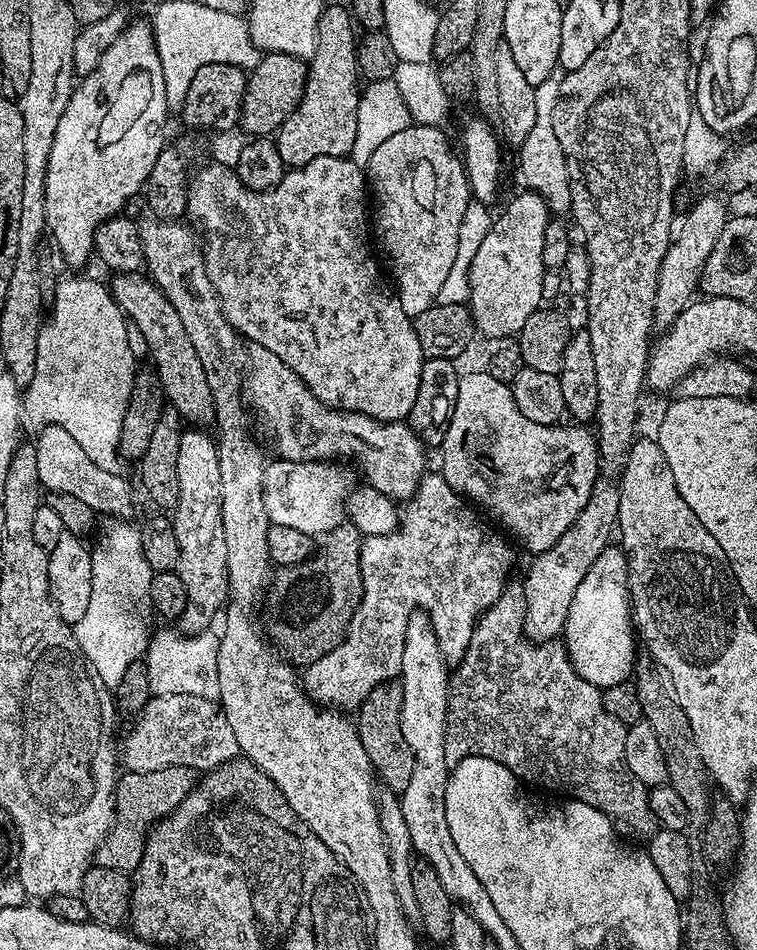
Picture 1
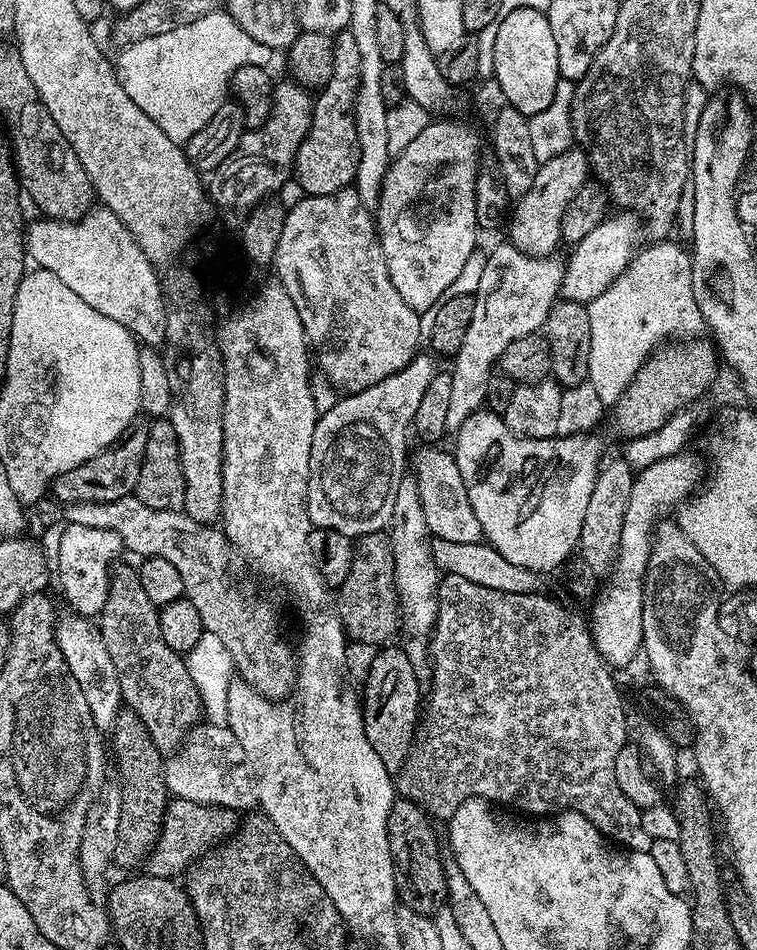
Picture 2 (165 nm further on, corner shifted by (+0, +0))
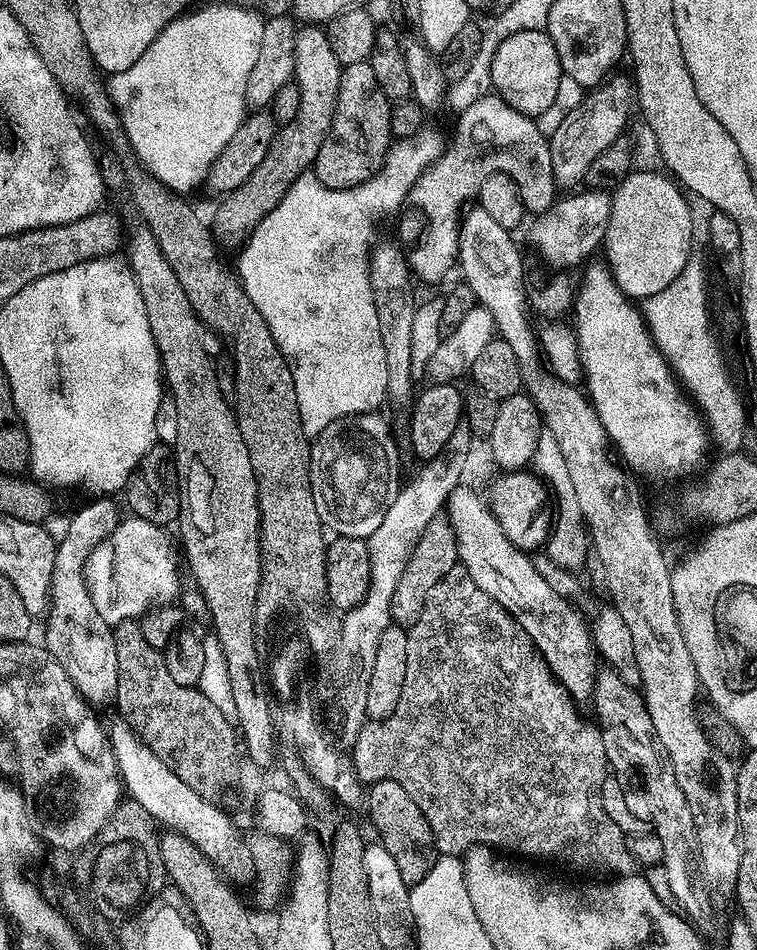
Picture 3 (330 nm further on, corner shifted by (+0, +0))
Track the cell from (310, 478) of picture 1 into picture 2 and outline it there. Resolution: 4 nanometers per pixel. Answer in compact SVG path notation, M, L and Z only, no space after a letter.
M418 354L402 370L390 374L390 378L386 378L382 382L378 382L369 388L363 388L361 392L341 395L332 407L323 409L322 415L317 419L316 429L314 430L312 457L310 458L312 476L308 479L308 516L315 527L338 530L347 536L359 538L366 534L370 534L371 532L384 532L385 529L391 525L392 511L394 510L394 498L396 497L396 482L398 479L398 471L396 472L396 464L392 461L392 456L399 454L399 444L404 440L404 428L411 429L413 427L416 415L418 414L418 405L422 402L422 394L426 394L426 386L430 386L430 382L437 374L438 365L431 360L431 358L433 359L431 355L428 356Z

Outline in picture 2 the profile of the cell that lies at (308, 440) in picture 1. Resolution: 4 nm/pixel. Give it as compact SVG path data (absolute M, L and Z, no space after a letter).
M424 446L417 454L412 468L418 482L418 498L422 502L422 510L426 510L429 533L435 539L448 542L481 543L478 517L470 506L470 498L466 498L466 482L462 482L462 473L458 470L455 455L451 451L443 452L440 446Z

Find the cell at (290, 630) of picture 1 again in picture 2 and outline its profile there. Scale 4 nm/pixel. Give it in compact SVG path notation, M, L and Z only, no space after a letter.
M371 532L355 541L354 562L350 566L350 574L346 582L339 584L335 601L349 641L361 640L364 644L380 646L391 641L388 639L392 635L397 635L400 617L394 582L394 554L392 543L384 532Z

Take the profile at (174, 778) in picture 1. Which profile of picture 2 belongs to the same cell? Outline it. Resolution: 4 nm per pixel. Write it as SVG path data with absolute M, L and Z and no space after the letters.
M173 799L164 811L164 826L146 861L147 875L171 880L179 877L179 872L187 873L205 852L227 840L237 827L238 816L233 809Z

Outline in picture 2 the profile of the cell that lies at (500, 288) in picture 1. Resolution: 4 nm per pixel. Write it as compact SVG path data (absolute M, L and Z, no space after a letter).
M571 146L566 148L564 152L558 154L554 158L543 161L538 170L538 174L534 174L534 186L530 186L530 190L526 190L526 194L522 194L515 201L514 207L510 212L510 223L507 225L506 232L509 232L510 243L515 248L520 248L524 252L530 252L534 256L551 256L556 250L554 248L561 247L560 227L562 226L562 214L566 210L566 206L570 203L570 198L574 198L574 194L578 194L578 190L590 178L590 165L588 155L579 147Z

